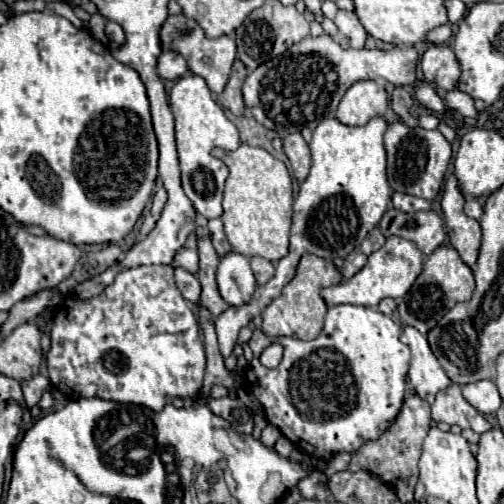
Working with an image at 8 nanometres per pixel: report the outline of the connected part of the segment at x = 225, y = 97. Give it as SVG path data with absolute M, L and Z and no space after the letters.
M236 61L232 67L232 75L226 83L226 89L218 95L218 103L224 109L230 109L234 115L242 115L244 113L244 99L242 99L242 85L244 79L248 75L248 69L244 67L244 63Z

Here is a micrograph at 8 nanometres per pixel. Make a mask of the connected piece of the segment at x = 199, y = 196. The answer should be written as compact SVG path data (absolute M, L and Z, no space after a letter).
M192 73L180 77L172 87L170 109L176 119L176 145L182 169L182 189L200 215L204 215L206 219L216 219L222 215L222 189L228 177L228 167L220 159L212 157L212 149L220 147L234 151L236 147L240 147L238 129L224 115L222 107L212 101L206 81Z

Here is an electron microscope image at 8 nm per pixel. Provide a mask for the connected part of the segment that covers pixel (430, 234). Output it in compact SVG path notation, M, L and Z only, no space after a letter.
M388 209L382 217L382 233L384 237L398 235L408 241L414 241L424 255L430 255L446 239L444 221L432 209L418 211L412 215L396 209Z

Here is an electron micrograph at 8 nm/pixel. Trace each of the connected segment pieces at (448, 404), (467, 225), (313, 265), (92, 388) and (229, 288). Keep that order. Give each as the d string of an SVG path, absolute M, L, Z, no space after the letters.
M454 383L436 395L432 405L432 419L436 423L442 421L448 425L460 425L462 429L472 429L476 433L486 433L496 427L462 397L460 385Z
M450 175L446 179L446 189L444 189L444 197L442 197L446 231L448 231L452 247L458 251L462 261L466 265L474 267L476 259L478 259L478 251L480 251L482 231L480 231L480 223L476 219L466 217L462 207L464 207L464 197L458 189L456 177Z
M306 253L296 269L294 279L284 287L282 295L274 299L262 313L262 331L268 337L300 337L300 339L316 339L320 335L322 325L324 325L324 315L326 315L326 303L320 297L320 289L336 285L342 281L342 273L332 265L330 259L316 257L312 253Z
M140 265L134 269L122 269L114 283L108 285L102 295L76 301L64 299L52 319L52 345L46 353L46 369L54 387L66 389L72 397L100 397L118 403L136 403L160 411L172 403L174 397L198 399L204 379L204 345L194 313L186 305L178 291L170 265Z
M230 251L220 259L216 281L220 295L228 305L246 303L256 289L256 279L252 275L248 259L236 251Z

